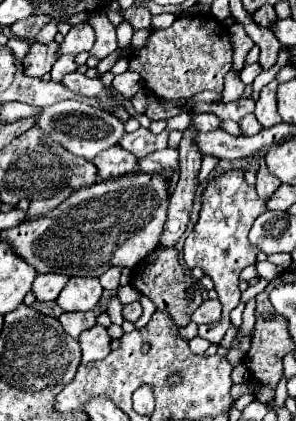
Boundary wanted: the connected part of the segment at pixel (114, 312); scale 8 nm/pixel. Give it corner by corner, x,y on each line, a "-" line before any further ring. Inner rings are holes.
113,295
111,299
109,299
109,307
107,307
107,313
109,313
109,317
113,319
113,323
117,323
117,325
121,325
123,323
123,317
121,317
121,303
119,303
119,299

